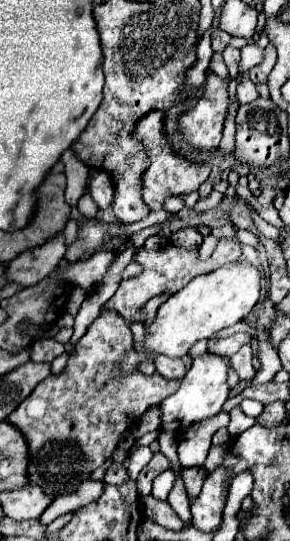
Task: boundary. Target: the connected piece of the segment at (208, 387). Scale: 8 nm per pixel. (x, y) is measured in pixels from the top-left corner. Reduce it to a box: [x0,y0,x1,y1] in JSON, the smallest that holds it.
[161,354,229,434]

